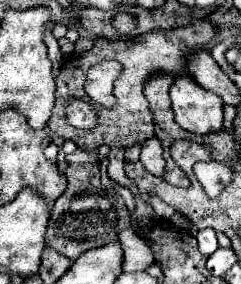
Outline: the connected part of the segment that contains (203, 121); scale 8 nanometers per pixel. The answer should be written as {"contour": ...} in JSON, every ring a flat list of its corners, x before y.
{"contour":[[181,75,171,85,171,101,175,121,197,135,221,131,223,125,223,101,211,91,201,89,189,75]]}

